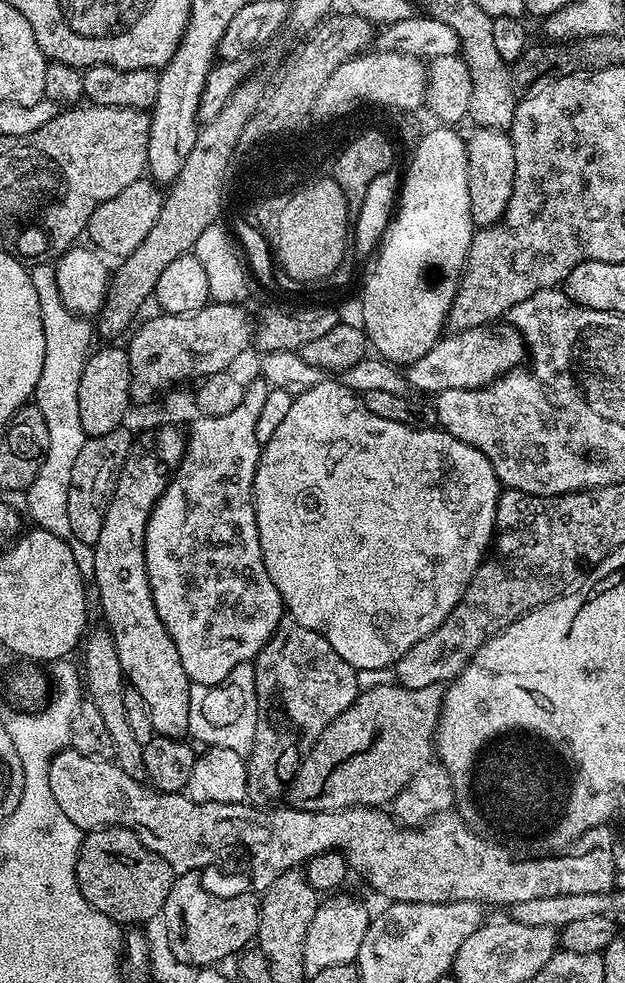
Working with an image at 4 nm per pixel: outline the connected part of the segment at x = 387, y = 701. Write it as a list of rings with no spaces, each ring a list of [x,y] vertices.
[[[395,682],[365,687],[345,712],[303,753],[300,769],[286,789],[286,800],[293,808],[304,812],[337,812],[357,806],[388,806],[411,782],[422,766],[433,763],[436,727],[444,705],[443,684],[422,686],[422,690],[402,688]]]

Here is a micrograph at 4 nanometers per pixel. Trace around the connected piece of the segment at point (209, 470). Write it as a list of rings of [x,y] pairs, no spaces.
[[[256,378],[245,387],[241,405],[230,414],[195,417],[192,429],[186,432],[182,462],[162,498],[158,498],[146,528],[146,570],[154,606],[170,638],[174,638],[174,646],[178,646],[182,670],[186,670],[193,684],[217,684],[227,678],[234,666],[255,661],[286,616],[278,586],[270,582],[262,562],[254,498],[254,474],[262,447],[254,429],[268,390],[269,385]]]

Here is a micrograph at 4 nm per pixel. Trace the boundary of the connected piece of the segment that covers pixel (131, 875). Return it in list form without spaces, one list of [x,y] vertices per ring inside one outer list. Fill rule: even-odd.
[[[97,828],[89,831],[80,844],[80,853],[76,863],[76,881],[90,906],[102,910],[116,924],[121,926],[144,926],[147,920],[161,915],[166,906],[166,898],[174,883],[174,873],[170,862],[154,850],[150,850],[129,828]]]

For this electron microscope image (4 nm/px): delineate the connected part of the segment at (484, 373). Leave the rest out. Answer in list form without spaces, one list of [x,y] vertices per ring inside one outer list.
[[[496,322],[483,328],[441,335],[436,345],[422,358],[407,365],[406,379],[409,389],[420,394],[435,394],[446,390],[474,390],[484,388],[501,376],[517,371],[525,360],[526,349],[522,333],[507,322]]]

